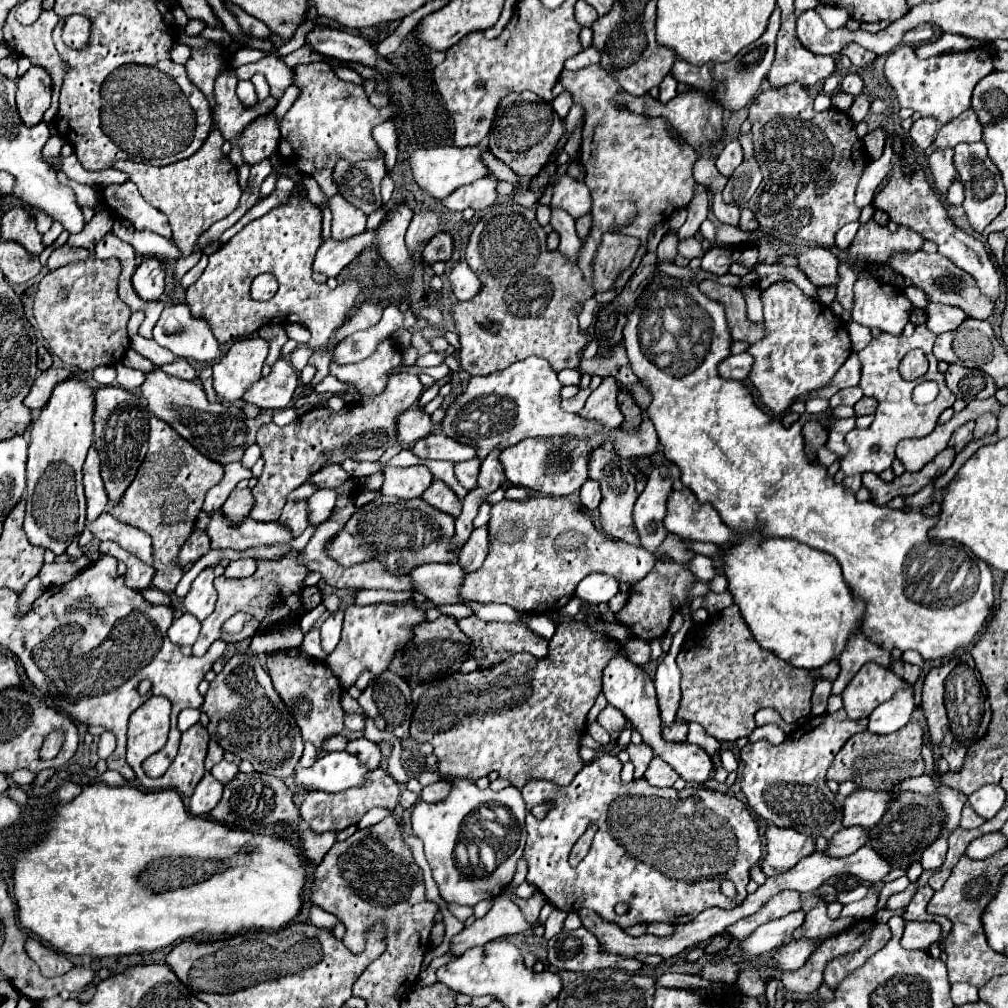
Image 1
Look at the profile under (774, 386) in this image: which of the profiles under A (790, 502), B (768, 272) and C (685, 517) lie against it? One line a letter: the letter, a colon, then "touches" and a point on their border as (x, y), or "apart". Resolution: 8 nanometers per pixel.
A: touches (768, 411)
B: touches (795, 284)
C: apart

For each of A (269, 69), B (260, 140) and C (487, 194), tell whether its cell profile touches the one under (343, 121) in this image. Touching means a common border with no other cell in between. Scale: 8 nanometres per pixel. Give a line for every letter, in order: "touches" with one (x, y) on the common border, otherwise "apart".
A: touches (293, 75)
B: touches (279, 137)
C: apart

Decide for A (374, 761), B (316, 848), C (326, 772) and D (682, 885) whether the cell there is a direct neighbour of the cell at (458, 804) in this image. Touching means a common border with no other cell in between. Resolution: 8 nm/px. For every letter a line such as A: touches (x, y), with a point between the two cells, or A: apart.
A: apart
B: apart
C: apart
D: touches (525, 821)

